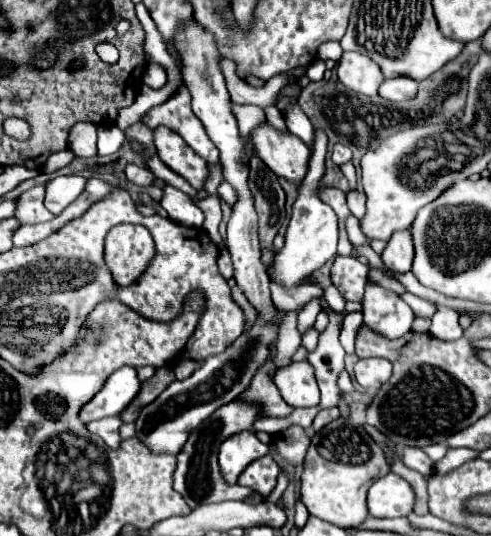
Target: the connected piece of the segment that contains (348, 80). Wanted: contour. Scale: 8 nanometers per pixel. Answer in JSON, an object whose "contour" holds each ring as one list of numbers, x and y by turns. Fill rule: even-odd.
{"contour":[[343,52,337,64,337,76,347,88,365,96,375,96,379,84,383,82,379,66,369,56,359,52]]}

